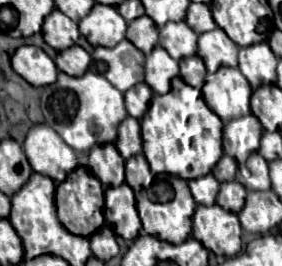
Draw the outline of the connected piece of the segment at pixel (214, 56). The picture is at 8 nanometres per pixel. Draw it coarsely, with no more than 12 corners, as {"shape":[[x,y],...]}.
{"shape":[[215,28],[199,36],[209,72],[237,66],[239,46]]}

